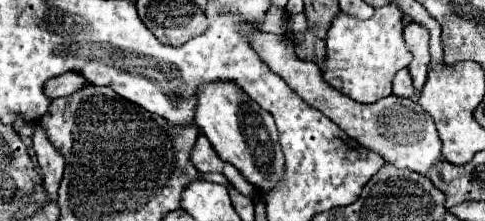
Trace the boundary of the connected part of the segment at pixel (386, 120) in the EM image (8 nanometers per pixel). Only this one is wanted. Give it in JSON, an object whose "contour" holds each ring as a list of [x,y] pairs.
{"contour":[[[255,32],[251,36],[253,48],[263,56],[263,62],[277,72],[307,104],[319,108],[325,116],[329,116],[349,138],[357,140],[365,148],[379,152],[387,162],[401,170],[413,170],[419,174],[425,174],[429,168],[437,164],[437,160],[443,160],[441,156],[441,140],[437,136],[437,128],[433,118],[423,110],[421,104],[415,100],[405,100],[397,96],[387,96],[375,104],[359,104],[351,100],[349,96],[333,90],[327,82],[321,80],[321,70],[313,62],[299,60],[293,42],[289,42],[285,36],[267,34],[267,32]]]}

